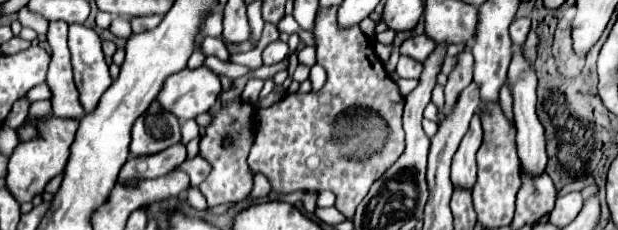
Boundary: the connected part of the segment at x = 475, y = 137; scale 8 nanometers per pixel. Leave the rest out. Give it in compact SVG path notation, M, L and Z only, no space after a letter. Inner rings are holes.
M475 114L471 118L471 126L469 132L463 136L459 150L453 156L453 166L451 166L451 180L453 186L461 186L461 188L473 188L475 180L477 180L477 162L475 162L475 154L477 148L481 146L481 136L483 136L483 128L481 128L481 120Z

